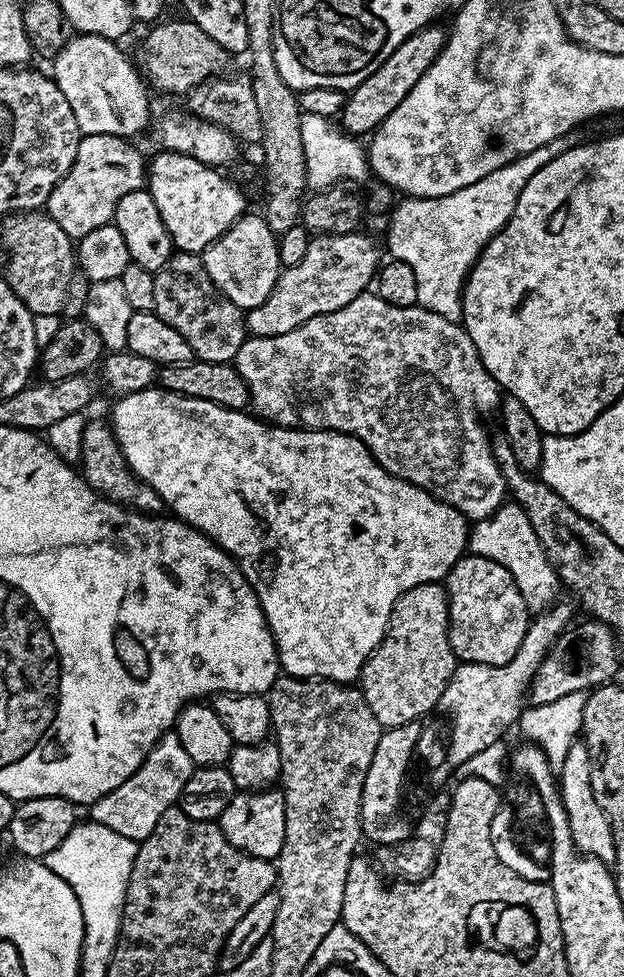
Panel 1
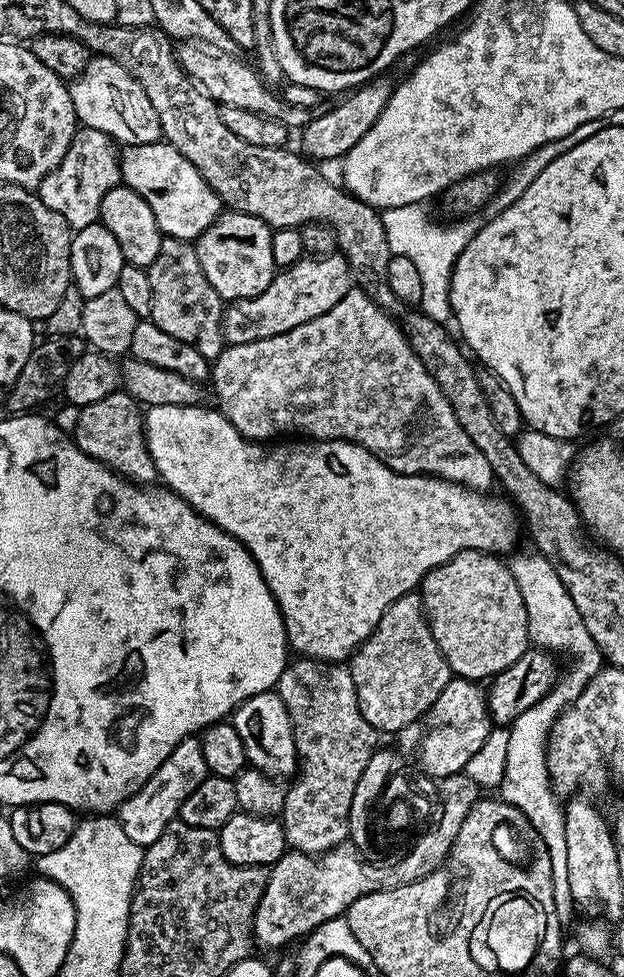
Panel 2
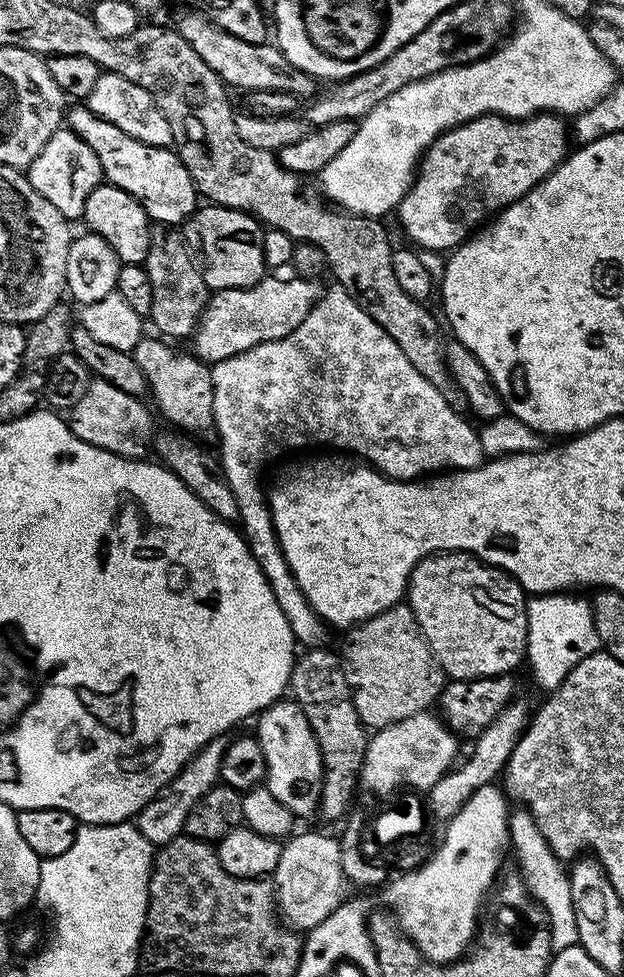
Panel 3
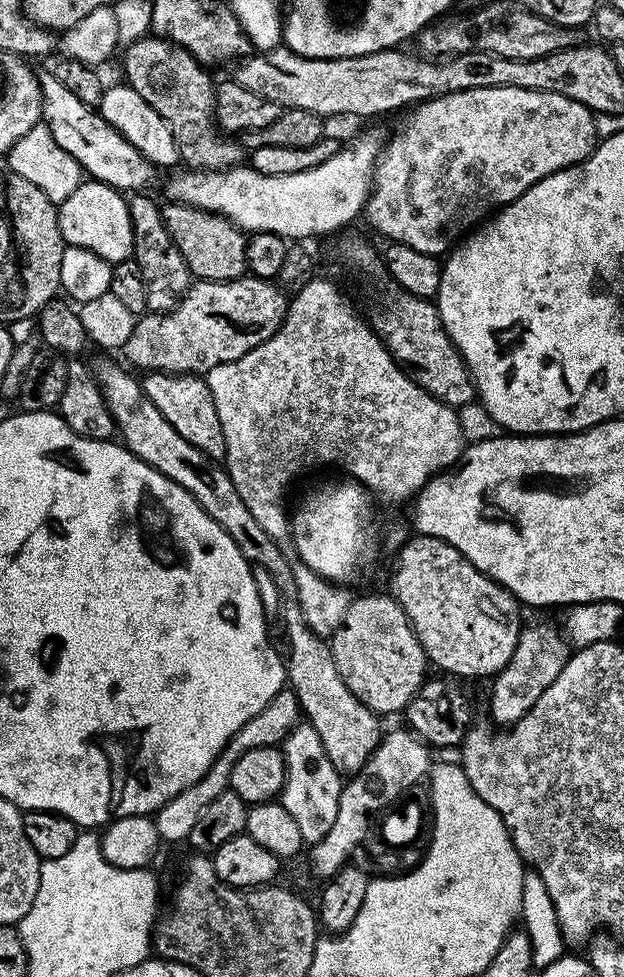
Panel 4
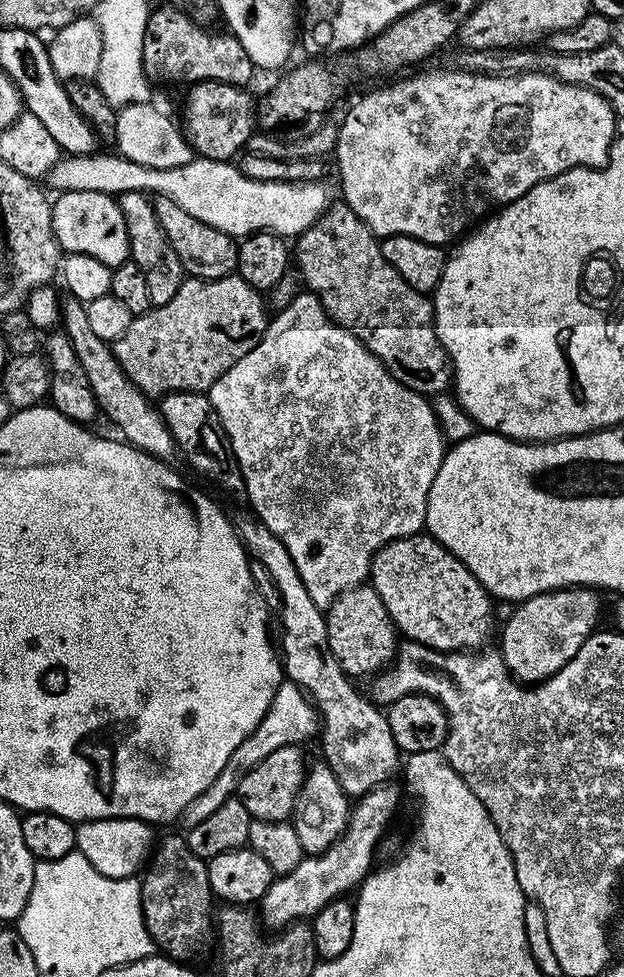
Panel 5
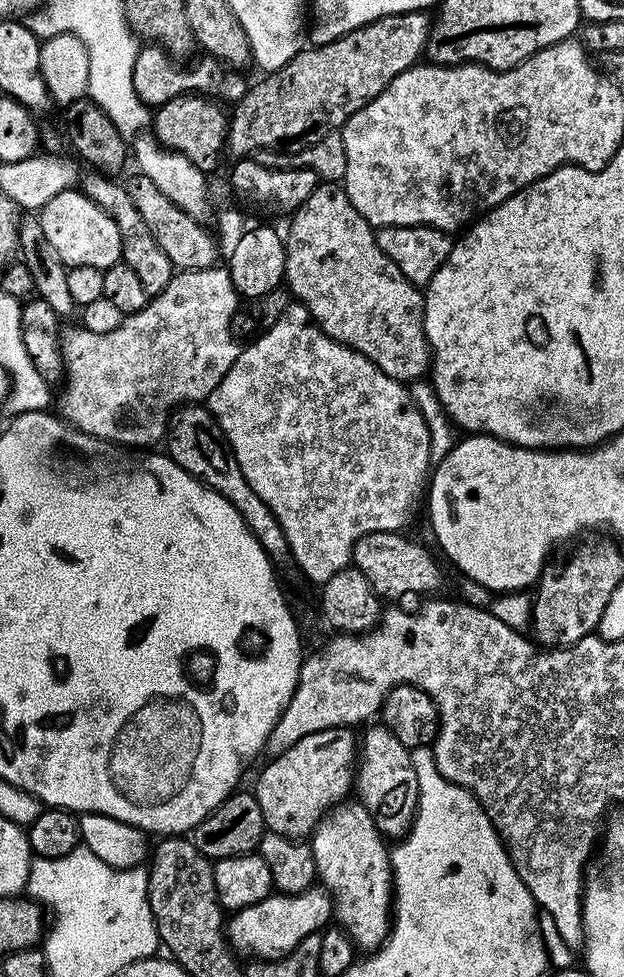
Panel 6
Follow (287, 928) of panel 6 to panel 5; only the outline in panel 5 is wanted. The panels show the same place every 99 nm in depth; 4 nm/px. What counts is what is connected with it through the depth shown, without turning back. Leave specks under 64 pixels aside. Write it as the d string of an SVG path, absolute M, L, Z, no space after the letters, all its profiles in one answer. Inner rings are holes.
M396 782L379 784L355 801L343 836L318 856L305 855L302 862L285 876L276 876L270 890L258 901L258 916L268 930L287 928L290 924L311 921L313 916L332 900L339 900L348 891L364 883L373 871L372 851L400 804L400 788Z

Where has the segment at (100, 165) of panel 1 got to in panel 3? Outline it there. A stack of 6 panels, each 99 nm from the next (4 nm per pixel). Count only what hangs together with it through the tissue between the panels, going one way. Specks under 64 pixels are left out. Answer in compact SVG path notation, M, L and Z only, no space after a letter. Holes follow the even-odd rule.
M67 126L60 127L50 142L42 146L38 158L30 162L26 175L30 186L34 186L46 202L58 206L69 222L79 221L83 217L86 198L90 198L92 191L102 182L98 154L94 154L94 150L90 150L90 146L86 146L86 142L82 142L82 138L78 138Z

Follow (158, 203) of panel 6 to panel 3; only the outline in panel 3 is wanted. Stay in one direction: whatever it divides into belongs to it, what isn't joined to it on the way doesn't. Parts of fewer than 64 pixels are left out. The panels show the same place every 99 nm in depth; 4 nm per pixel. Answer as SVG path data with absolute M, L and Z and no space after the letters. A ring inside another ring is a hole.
M211 202L197 207L182 225L183 238L198 261L200 273L209 290L249 288L265 279L264 233L260 221L249 212L223 208L221 204Z

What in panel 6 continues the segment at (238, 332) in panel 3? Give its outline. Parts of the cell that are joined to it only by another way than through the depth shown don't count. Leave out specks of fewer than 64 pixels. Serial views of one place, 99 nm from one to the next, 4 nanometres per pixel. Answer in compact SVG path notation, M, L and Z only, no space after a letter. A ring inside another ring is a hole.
M217 266L193 272L177 271L162 294L151 297L141 312L125 316L118 330L94 334L82 326L65 327L60 334L64 376L59 415L78 432L95 436L113 446L144 450L165 439L168 418L185 404L204 402L234 366L241 345L232 333L238 295L227 267Z

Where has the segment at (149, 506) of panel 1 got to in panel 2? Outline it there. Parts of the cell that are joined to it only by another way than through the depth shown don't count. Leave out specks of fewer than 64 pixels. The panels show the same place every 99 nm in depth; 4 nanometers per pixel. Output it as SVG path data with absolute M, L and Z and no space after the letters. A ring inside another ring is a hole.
M123 390L106 394L98 402L79 409L76 416L74 442L90 458L102 462L111 472L117 472L125 480L141 486L152 486L158 477L154 458L150 458L148 440L144 437L144 412L136 399Z

